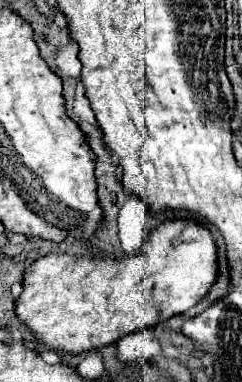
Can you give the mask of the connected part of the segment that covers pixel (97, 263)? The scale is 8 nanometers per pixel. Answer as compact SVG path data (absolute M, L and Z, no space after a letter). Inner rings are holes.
M176 218L176 220L166 220L162 222L160 226L152 228L146 232L146 240L144 240L144 246L138 254L128 254L124 258L114 258L114 256L86 256L86 258L78 258L78 256L72 256L72 254L60 254L60 252L50 252L42 258L38 258L24 274L24 292L20 294L20 298L16 300L16 314L20 320L24 320L32 332L36 334L36 338L40 342L44 342L46 346L50 348L60 348L64 352L70 352L70 354L82 354L82 352L90 352L90 350L96 350L96 348L102 348L102 346L108 346L108 344L114 344L118 342L124 334L130 334L130 332L136 332L136 330L142 330L142 328L152 328L176 314L182 314L184 310L196 306L206 294L208 290L212 288L212 284L216 282L218 278L218 254L216 254L216 242L210 234L208 228L204 228L202 224L190 220L190 218Z

